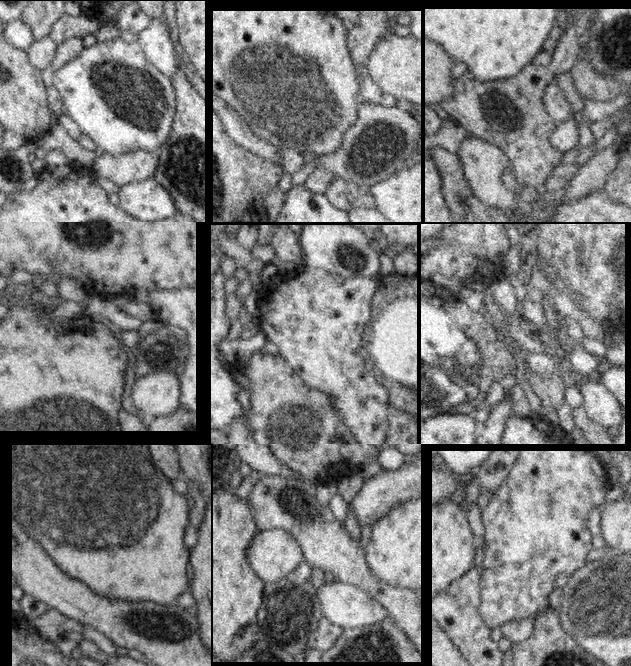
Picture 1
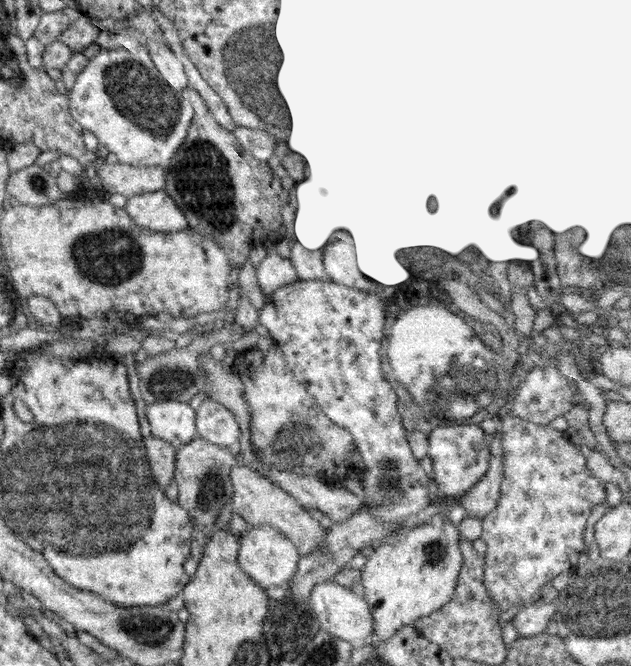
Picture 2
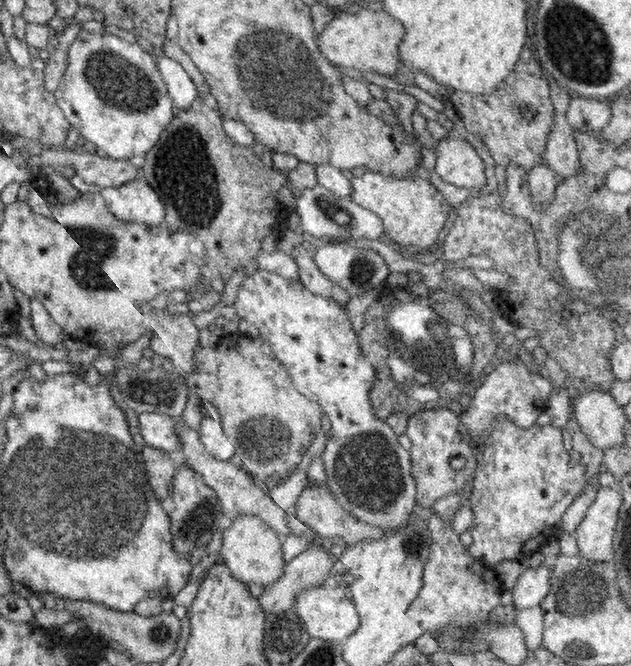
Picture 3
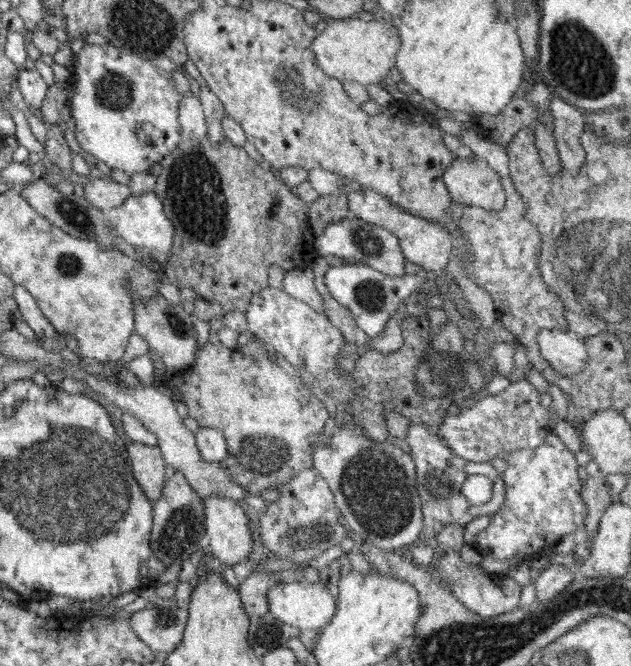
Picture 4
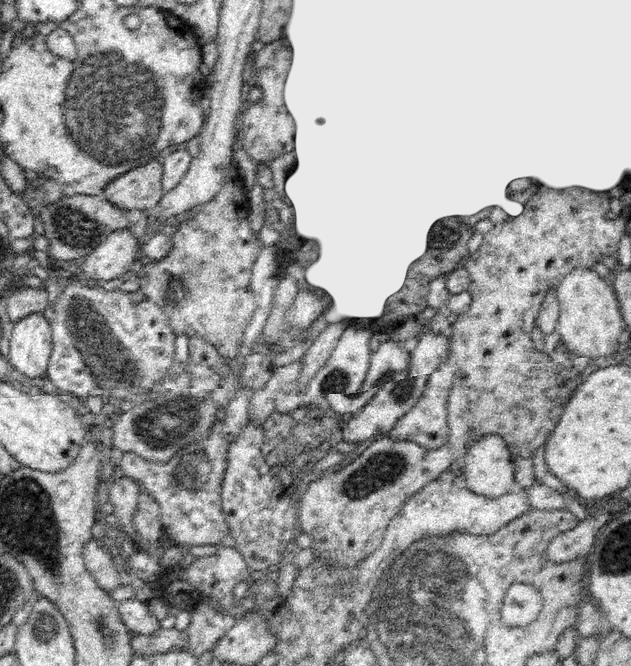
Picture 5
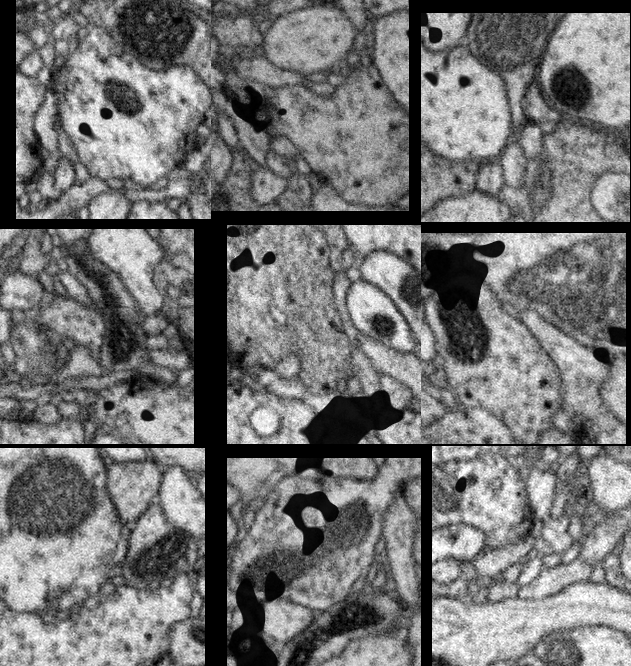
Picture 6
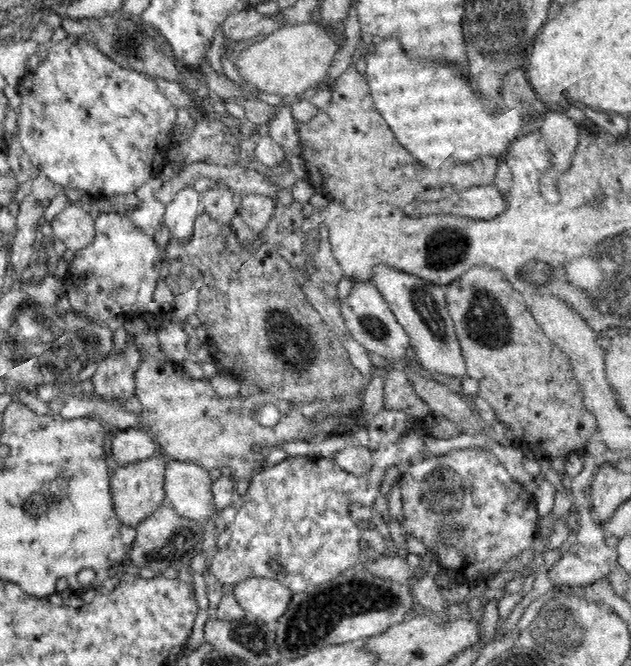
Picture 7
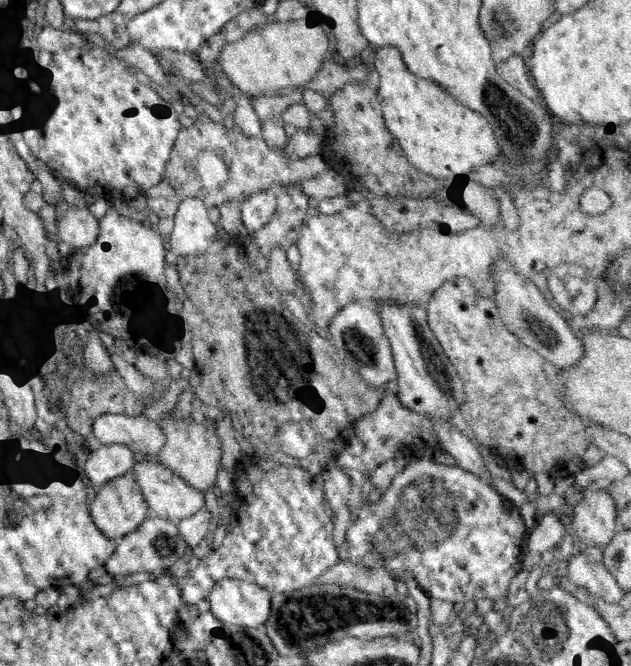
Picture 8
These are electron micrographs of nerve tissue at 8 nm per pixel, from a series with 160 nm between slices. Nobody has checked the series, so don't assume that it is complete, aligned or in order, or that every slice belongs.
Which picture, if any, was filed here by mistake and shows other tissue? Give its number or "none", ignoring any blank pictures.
none

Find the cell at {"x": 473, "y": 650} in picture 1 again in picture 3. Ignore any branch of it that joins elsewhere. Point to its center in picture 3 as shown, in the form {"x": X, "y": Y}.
{"x": 458, "y": 592}

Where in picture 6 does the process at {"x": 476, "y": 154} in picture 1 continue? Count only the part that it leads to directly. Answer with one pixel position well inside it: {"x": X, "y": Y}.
{"x": 475, "y": 214}

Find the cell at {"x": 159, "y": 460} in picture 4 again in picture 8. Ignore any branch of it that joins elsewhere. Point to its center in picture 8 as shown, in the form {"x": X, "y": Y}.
{"x": 119, "y": 508}

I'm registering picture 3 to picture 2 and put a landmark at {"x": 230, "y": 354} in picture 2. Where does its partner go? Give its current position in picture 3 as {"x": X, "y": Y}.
{"x": 212, "y": 338}

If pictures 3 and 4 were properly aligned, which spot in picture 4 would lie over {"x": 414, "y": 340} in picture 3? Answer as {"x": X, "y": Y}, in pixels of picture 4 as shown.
{"x": 423, "y": 350}

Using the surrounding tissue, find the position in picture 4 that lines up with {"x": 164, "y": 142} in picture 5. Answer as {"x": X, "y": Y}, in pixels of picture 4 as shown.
{"x": 104, "y": 442}

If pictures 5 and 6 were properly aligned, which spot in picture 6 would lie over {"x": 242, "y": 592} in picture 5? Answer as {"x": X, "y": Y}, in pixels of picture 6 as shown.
{"x": 570, "y": 457}

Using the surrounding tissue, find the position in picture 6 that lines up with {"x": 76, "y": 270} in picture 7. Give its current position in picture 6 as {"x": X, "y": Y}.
{"x": 71, "y": 271}

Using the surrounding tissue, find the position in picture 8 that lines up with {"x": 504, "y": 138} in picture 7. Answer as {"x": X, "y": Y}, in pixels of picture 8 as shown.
{"x": 492, "y": 144}

